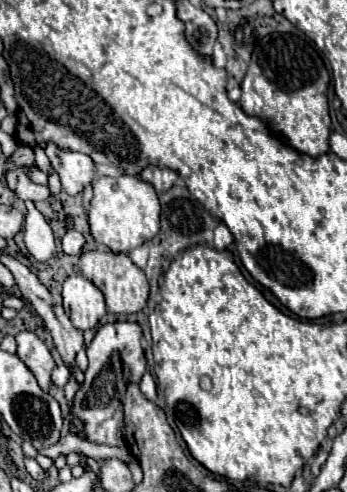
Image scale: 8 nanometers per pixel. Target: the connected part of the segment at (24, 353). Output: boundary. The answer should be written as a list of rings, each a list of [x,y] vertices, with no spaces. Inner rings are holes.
[[[20,332],[16,334],[18,344],[18,358],[30,368],[30,372],[36,376],[38,386],[48,392],[50,388],[50,372],[56,366],[52,360],[52,354],[44,346],[44,342],[34,332]]]

